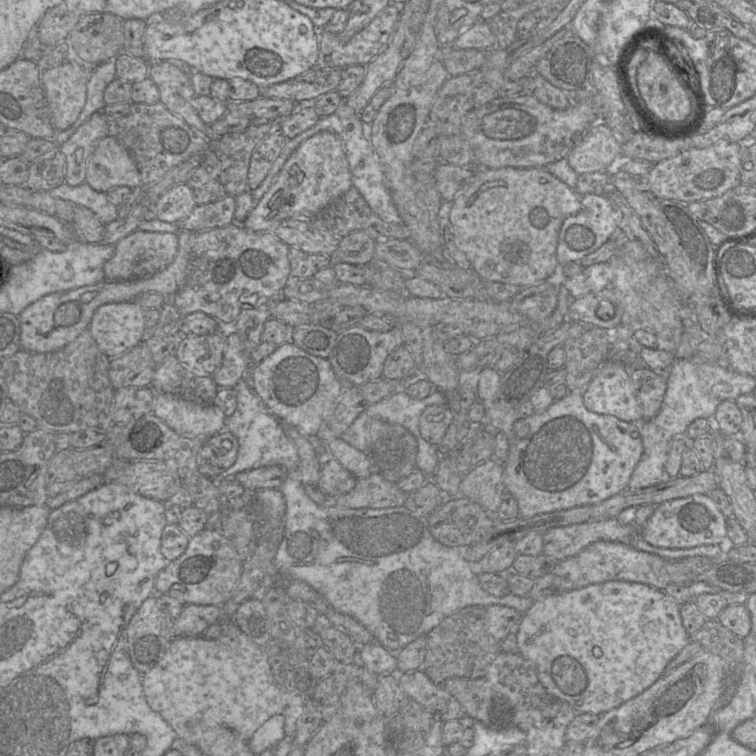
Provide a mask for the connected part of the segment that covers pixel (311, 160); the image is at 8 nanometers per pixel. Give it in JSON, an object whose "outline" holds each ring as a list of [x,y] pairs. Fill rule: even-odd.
{"outline":[[[320,131],[303,141],[292,152],[269,190],[255,204],[242,226],[255,232],[270,232],[283,220],[312,218],[352,186],[351,173],[341,139],[331,131]]]}

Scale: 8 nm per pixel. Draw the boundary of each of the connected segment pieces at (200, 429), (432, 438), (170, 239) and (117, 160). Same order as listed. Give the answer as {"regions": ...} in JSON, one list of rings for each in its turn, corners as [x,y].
{"regions":[[[[155,392],[152,413],[188,438],[209,438],[225,429],[226,416],[214,404]]],[[[431,405],[420,416],[419,427],[422,437],[437,446],[443,439],[455,413],[447,405]]],[[[136,230],[115,244],[115,253],[103,266],[106,281],[124,281],[145,277],[170,265],[178,252],[178,235],[168,232]]],[[[116,138],[100,139],[86,163],[85,182],[98,192],[127,186],[131,189],[141,185],[136,162],[127,148]]]]}

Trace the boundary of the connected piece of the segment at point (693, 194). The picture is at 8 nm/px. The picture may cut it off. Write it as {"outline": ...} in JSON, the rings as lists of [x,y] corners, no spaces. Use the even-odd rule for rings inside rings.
{"outline":[[[719,141],[716,144],[713,144],[706,148],[687,150],[673,158],[669,158],[669,159],[663,160],[657,164],[654,164],[652,169],[650,170],[649,174],[647,175],[647,177],[640,177],[640,178],[643,178],[645,180],[645,183],[648,186],[649,190],[655,196],[657,196],[659,198],[663,198],[663,199],[669,199],[669,200],[674,200],[674,201],[682,202],[685,204],[689,204],[691,202],[703,201],[703,200],[720,197],[724,193],[729,191],[730,189],[733,189],[741,184],[741,182],[740,182],[740,172],[741,172],[740,151],[741,151],[741,144],[739,142]]]}

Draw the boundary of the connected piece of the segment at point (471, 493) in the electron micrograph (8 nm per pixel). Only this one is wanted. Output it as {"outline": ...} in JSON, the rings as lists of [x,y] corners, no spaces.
{"outline":[[[489,459],[476,466],[462,477],[459,496],[467,497],[489,512],[496,513],[506,491],[502,480],[503,464]]]}

